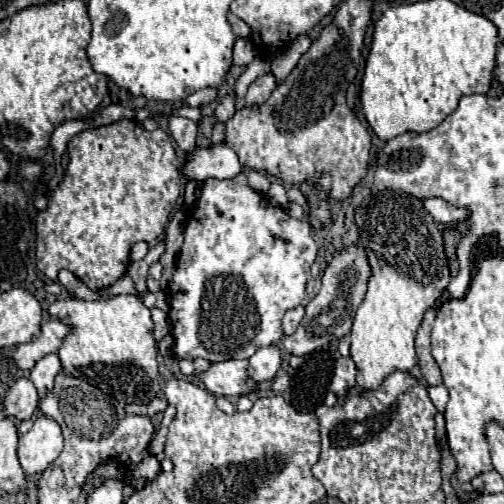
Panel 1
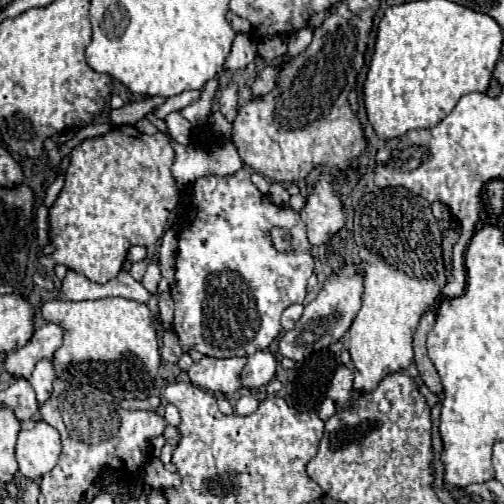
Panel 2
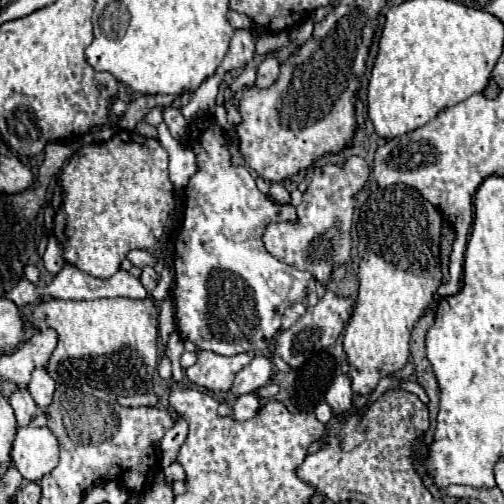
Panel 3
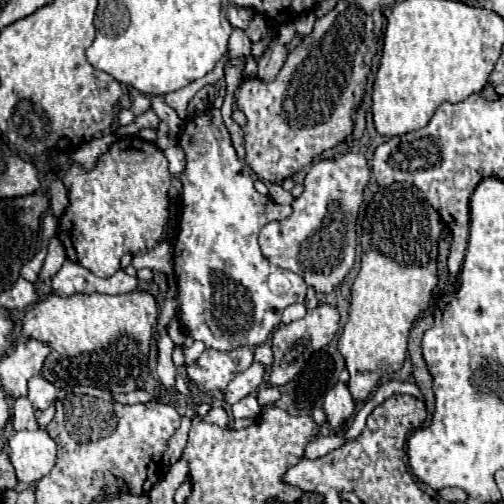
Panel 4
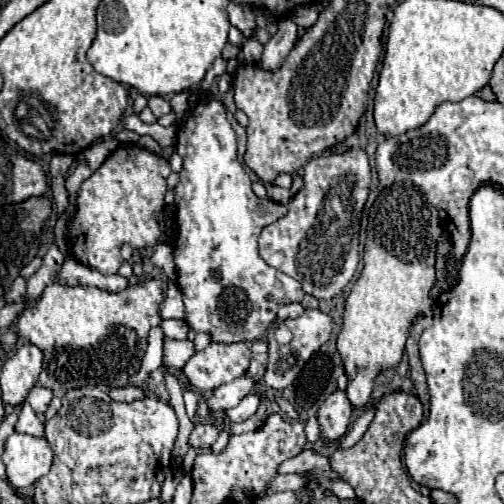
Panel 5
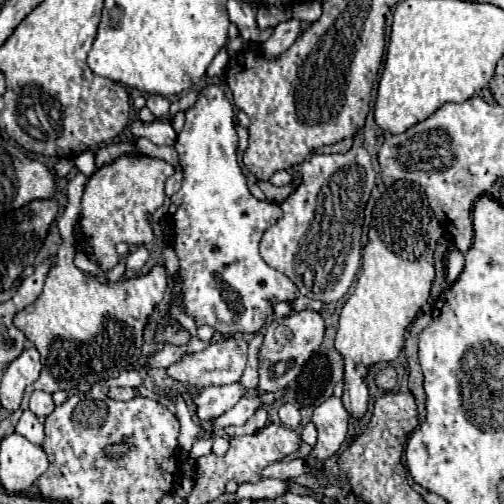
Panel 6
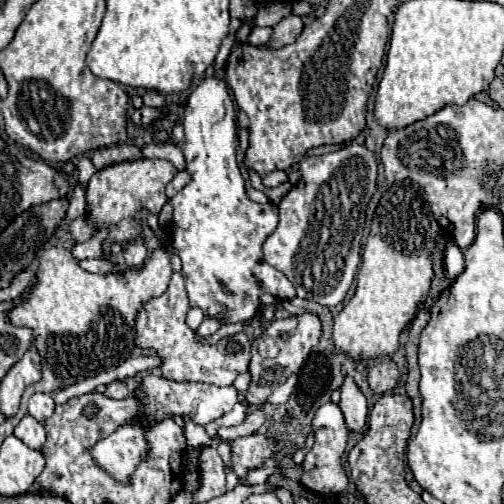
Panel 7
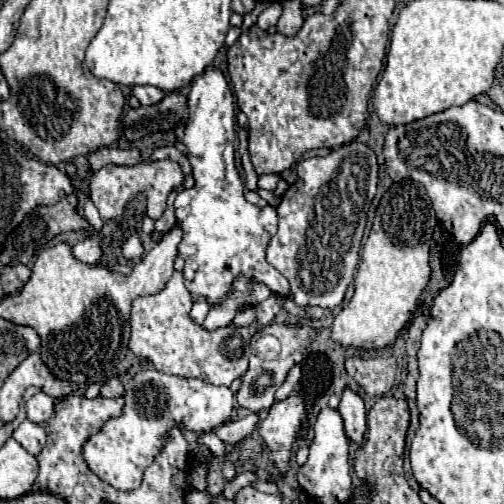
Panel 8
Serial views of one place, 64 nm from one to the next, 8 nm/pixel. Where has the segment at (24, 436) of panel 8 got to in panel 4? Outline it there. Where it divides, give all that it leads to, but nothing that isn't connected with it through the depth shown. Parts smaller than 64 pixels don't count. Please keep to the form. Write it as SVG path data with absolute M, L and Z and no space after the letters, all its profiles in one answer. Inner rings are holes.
M20 396L20 398L14 400L12 424L14 424L14 430L32 430L32 428L38 428L36 414L34 414L34 408L32 408L28 396Z

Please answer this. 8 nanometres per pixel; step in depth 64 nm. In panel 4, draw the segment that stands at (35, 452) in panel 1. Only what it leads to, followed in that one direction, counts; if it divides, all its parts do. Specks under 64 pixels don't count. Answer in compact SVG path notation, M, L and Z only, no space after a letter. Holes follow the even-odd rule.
M42 428L14 432L8 440L8 458L20 482L34 484L56 464L56 442Z

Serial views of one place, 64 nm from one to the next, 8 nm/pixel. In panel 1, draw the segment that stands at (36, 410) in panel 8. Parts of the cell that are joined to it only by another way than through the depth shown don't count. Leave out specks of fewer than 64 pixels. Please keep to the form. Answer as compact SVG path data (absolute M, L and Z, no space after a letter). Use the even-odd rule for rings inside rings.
M48 354L36 362L36 366L30 372L30 380L36 384L40 398L44 398L44 392L52 390L54 378L60 370L62 370L62 364L60 364L60 358L56 354Z

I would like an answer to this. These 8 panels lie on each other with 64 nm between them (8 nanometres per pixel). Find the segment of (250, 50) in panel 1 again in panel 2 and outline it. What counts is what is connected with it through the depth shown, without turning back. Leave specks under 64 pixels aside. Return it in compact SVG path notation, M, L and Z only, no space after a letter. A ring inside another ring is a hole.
M238 34L232 44L232 52L224 64L224 70L246 68L256 58L256 40L250 34Z

